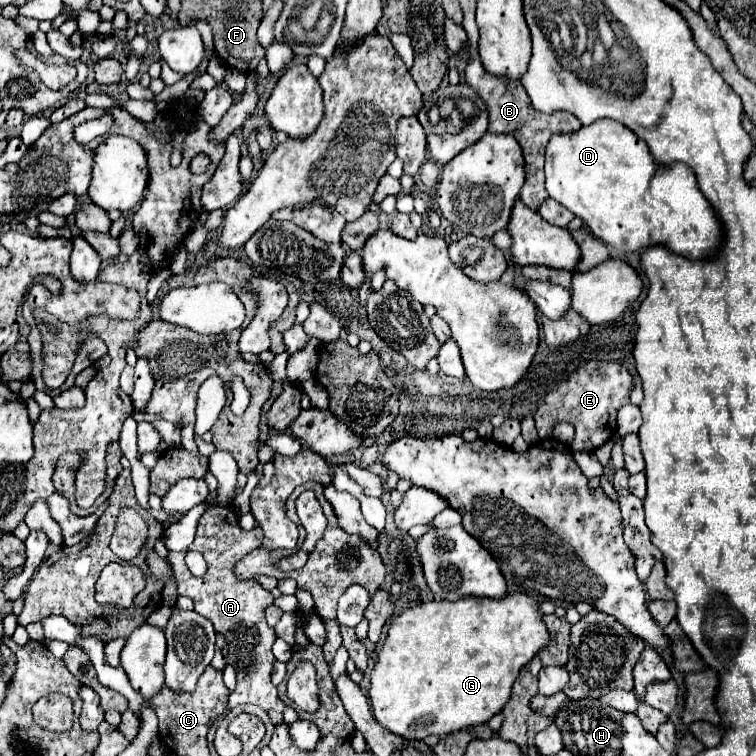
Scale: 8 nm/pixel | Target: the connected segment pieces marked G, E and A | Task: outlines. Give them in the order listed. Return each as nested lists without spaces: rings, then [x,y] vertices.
[[[515,592],[515,594],[509,594],[507,598],[495,600],[495,602],[491,602],[489,598],[461,598],[459,602],[447,602],[447,600],[437,602],[437,600],[431,600],[431,602],[419,604],[419,606],[407,608],[405,612],[401,612],[399,616],[395,616],[391,620],[385,644],[381,646],[377,662],[375,662],[375,668],[371,672],[369,702],[371,702],[373,716],[377,718],[377,722],[383,728],[387,728],[393,734],[399,734],[399,736],[403,736],[407,740],[425,740],[427,736],[433,736],[433,734],[435,736],[447,736],[447,734],[463,730],[463,728],[475,728],[479,724],[485,724],[485,722],[489,722],[491,716],[495,716],[497,712],[503,710],[503,706],[507,704],[507,700],[511,696],[511,686],[517,680],[521,668],[527,666],[531,662],[531,658],[541,652],[541,648],[545,644],[547,644],[547,628],[543,626],[541,614],[537,612],[537,602],[531,596],[527,596],[527,594]]]
[[[597,362],[585,364],[581,372],[569,376],[563,392],[549,392],[539,408],[535,410],[535,424],[541,438],[549,438],[555,422],[571,422],[575,426],[575,438],[571,448],[575,452],[593,452],[605,444],[617,430],[617,410],[629,402],[629,390],[633,388],[633,378],[625,366],[619,362]]]
[[[215,504],[209,506],[207,512],[199,518],[197,536],[195,542],[191,544],[191,550],[201,552],[205,556],[207,576],[203,578],[193,576],[185,564],[185,554],[169,552],[167,558],[175,570],[177,594],[189,596],[195,602],[197,614],[213,622],[215,632],[233,634],[225,636],[225,642],[229,644],[227,662],[237,670],[237,686],[229,696],[229,708],[235,708],[239,704],[255,704],[269,714],[273,724],[279,724],[283,720],[285,702],[277,696],[277,688],[271,682],[271,670],[275,662],[271,646],[275,642],[275,632],[265,620],[265,608],[273,604],[273,596],[261,584],[237,580],[233,574],[235,562],[241,560],[251,550],[259,548],[261,544],[263,544],[263,530],[259,526],[245,532],[239,526],[237,512],[231,504]]]

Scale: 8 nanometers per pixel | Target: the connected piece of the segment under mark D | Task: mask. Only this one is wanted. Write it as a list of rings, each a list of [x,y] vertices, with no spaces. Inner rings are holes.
[[[603,118],[575,132],[553,134],[545,150],[545,176],[545,188],[549,196],[573,212],[577,218],[581,218],[591,228],[595,238],[619,250],[641,252],[653,242],[663,244],[675,254],[683,254],[685,258],[699,260],[715,254],[715,250],[721,246],[719,220],[697,188],[693,170],[689,170],[685,164],[673,164],[669,168],[659,166],[649,154],[647,144],[635,136],[633,130],[611,118]]]

